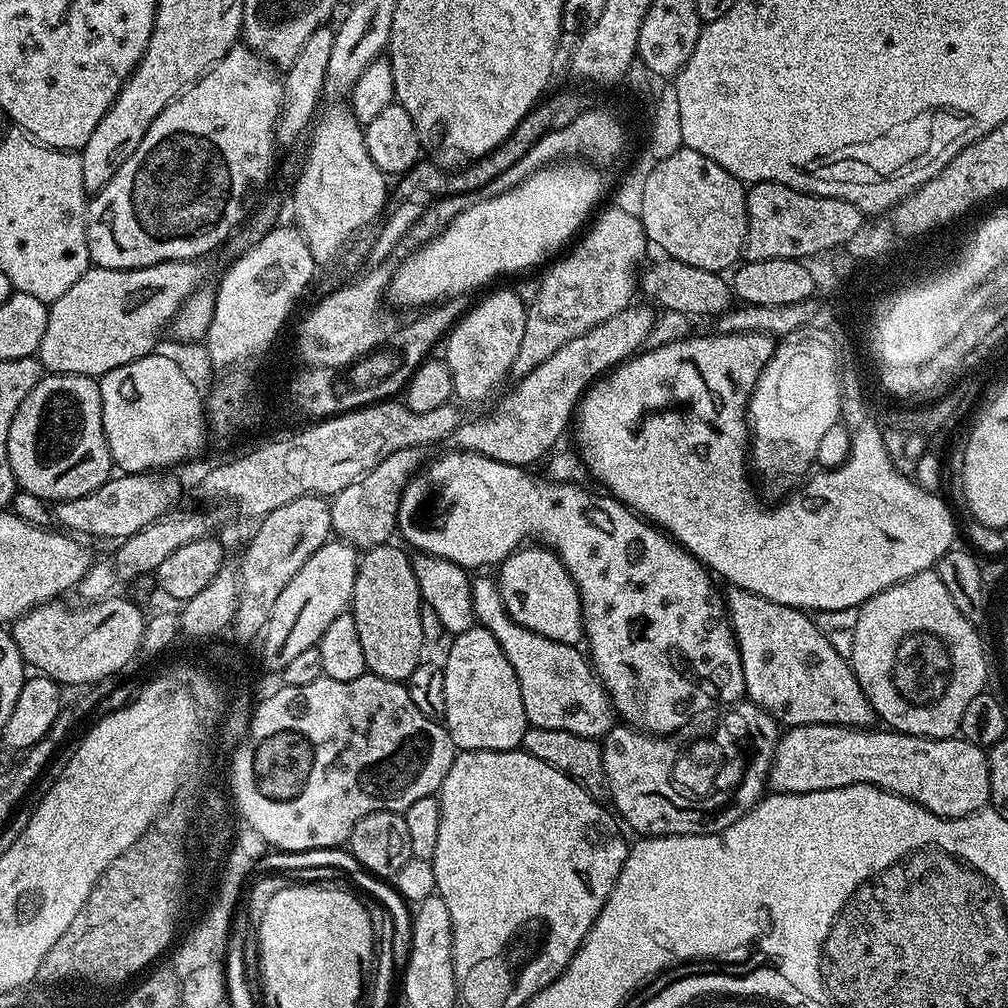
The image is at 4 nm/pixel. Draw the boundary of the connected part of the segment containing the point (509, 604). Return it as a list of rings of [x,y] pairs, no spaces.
[[[521,546],[503,557],[501,564],[504,565],[500,568],[498,583],[502,602],[514,622],[554,642],[576,646],[584,640],[584,615],[578,586],[551,548]]]

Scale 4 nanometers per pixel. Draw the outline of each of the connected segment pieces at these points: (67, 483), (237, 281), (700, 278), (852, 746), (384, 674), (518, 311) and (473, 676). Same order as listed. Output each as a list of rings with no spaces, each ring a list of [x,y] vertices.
[[[48,374],[26,394],[22,406],[14,414],[8,431],[8,457],[19,491],[34,494],[45,502],[82,498],[113,475],[110,446],[102,426],[102,394],[100,385],[91,376]]]
[[[295,226],[280,227],[269,228],[265,236],[249,243],[248,249],[225,270],[220,285],[215,285],[216,305],[206,345],[217,369],[259,361],[283,330],[296,299],[307,290],[318,268],[300,231]]]
[[[671,258],[659,259],[652,265],[649,263],[638,280],[639,291],[645,292],[649,301],[657,300],[662,307],[669,308],[672,312],[681,312],[684,316],[712,316],[711,318],[719,318],[733,307],[732,289],[721,273],[698,270],[698,266],[686,266],[686,262]]]
[[[807,724],[797,728],[788,728],[777,740],[772,753],[772,769],[768,771],[768,788],[772,792],[789,792],[790,794],[806,794],[814,790],[834,790],[851,784],[873,784],[876,788],[884,788],[887,792],[898,794],[902,798],[912,800],[920,804],[926,810],[930,810],[936,816],[945,816],[947,820],[953,820],[959,816],[969,816],[971,812],[981,811],[990,800],[990,770],[988,769],[988,754],[985,749],[971,744],[963,738],[949,738],[947,740],[931,740],[925,736],[908,736],[904,732],[883,730],[865,730],[862,728],[847,728],[841,724]]]
[[[392,542],[380,544],[359,557],[350,611],[354,626],[358,626],[358,639],[362,641],[362,654],[366,654],[368,672],[387,680],[406,682],[422,662],[420,651],[426,647],[426,641],[420,617],[422,601],[412,561],[403,547],[394,545]]]
[[[508,288],[482,297],[467,312],[468,309],[451,325],[442,344],[442,359],[452,375],[452,394],[461,405],[491,401],[497,395],[496,387],[503,382],[504,375],[509,375],[518,346],[522,346],[528,317],[526,300]]]
[[[473,626],[451,637],[448,657],[442,660],[446,678],[446,710],[442,717],[457,749],[465,752],[510,752],[524,743],[529,728],[526,706],[522,706],[522,690],[514,674],[514,666],[506,662],[506,654],[490,634],[490,630]]]

